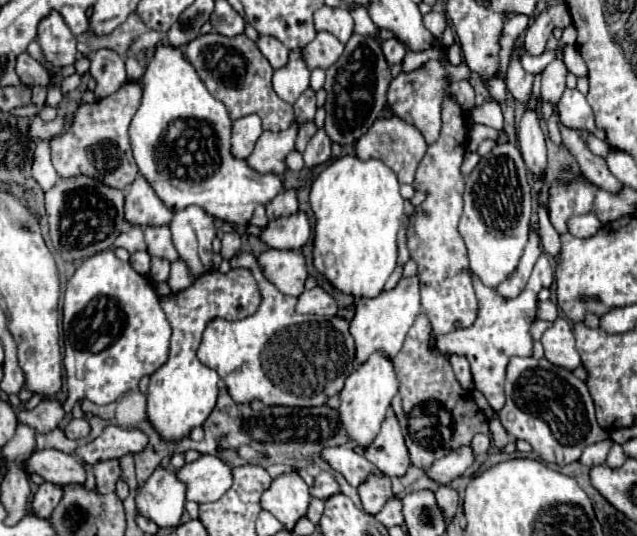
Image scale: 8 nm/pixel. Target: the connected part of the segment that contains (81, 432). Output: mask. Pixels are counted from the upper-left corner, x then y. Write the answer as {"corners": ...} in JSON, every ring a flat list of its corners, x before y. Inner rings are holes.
{"corners":[[86,418,82,420,70,420,70,424,64,428,66,436,72,438,72,440,80,440,80,438,86,438,90,434,90,424]]}

